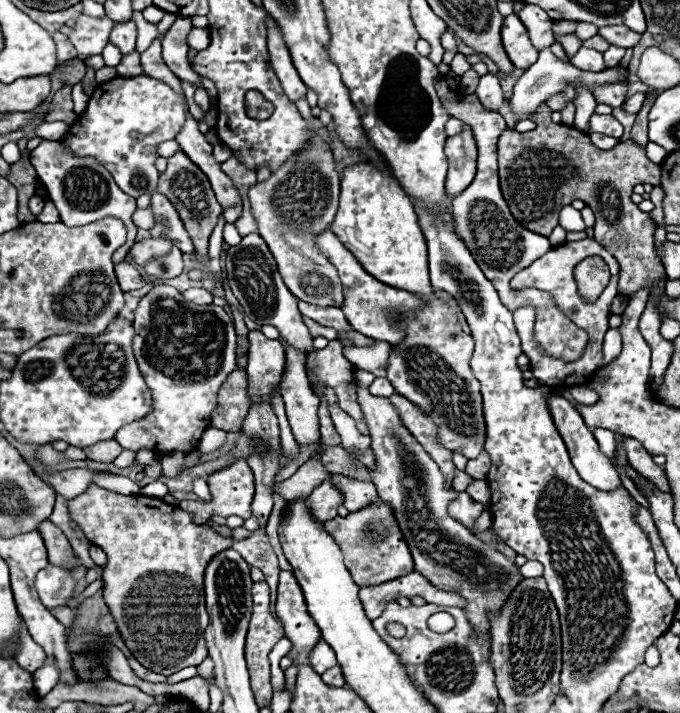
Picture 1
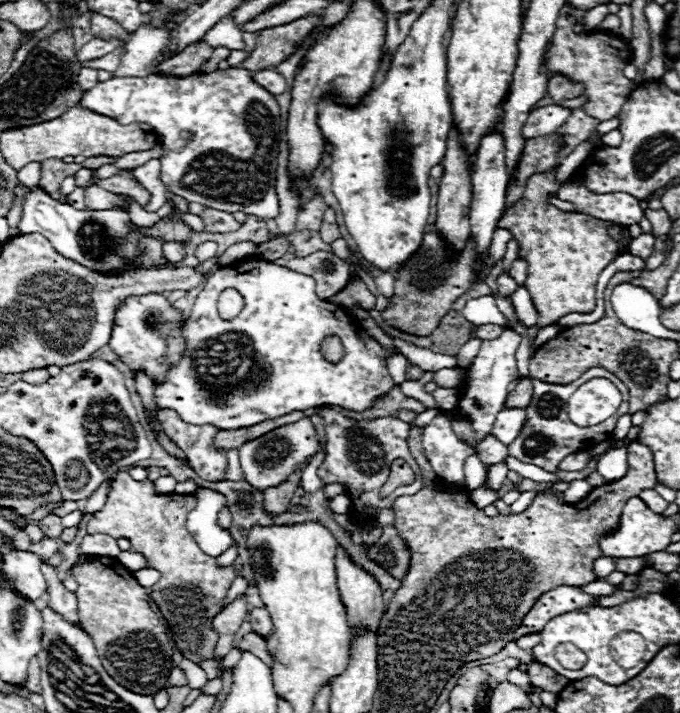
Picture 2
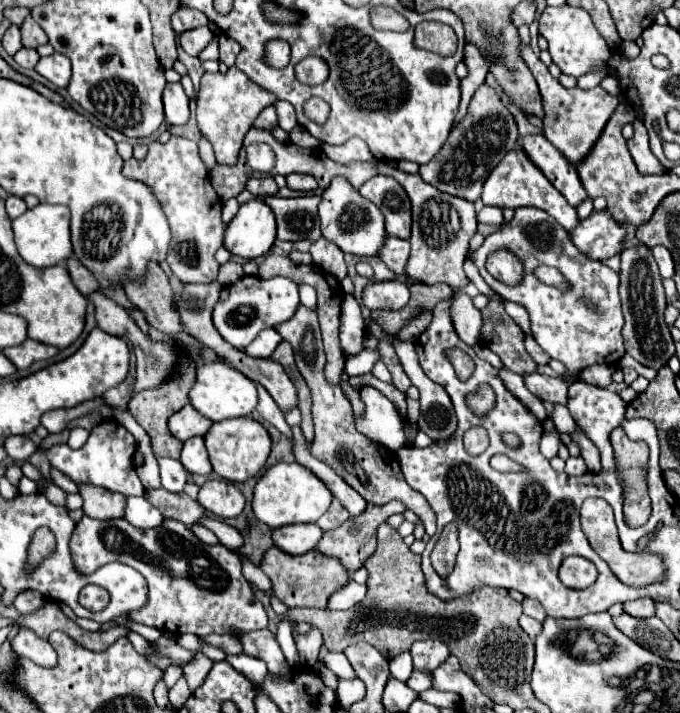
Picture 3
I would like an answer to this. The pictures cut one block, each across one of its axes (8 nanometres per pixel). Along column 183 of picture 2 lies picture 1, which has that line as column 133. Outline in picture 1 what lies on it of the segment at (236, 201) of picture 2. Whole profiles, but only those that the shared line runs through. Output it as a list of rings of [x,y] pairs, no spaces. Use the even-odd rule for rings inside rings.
[[[134,76],[114,78],[100,84],[90,102],[88,110],[78,118],[78,124],[70,128],[74,144],[70,148],[78,156],[94,156],[112,174],[120,190],[138,198],[144,192],[154,192],[160,172],[154,166],[156,144],[160,140],[172,140],[184,124],[184,98],[172,92],[164,82]]]

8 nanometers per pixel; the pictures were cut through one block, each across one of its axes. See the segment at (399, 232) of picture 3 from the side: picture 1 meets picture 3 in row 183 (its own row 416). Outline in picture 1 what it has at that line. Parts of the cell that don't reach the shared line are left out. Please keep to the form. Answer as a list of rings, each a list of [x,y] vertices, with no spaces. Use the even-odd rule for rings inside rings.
[[[358,388],[358,400],[366,414],[372,450],[378,460],[378,468],[372,470],[372,482],[376,484],[380,498],[394,508],[400,530],[414,556],[416,570],[428,576],[428,580],[432,580],[438,588],[448,588],[464,596],[468,600],[464,610],[468,612],[476,632],[490,632],[490,618],[486,612],[500,610],[514,584],[522,580],[518,566],[496,548],[482,542],[476,534],[470,534],[464,524],[456,522],[448,514],[448,502],[456,496],[456,490],[444,490],[444,476],[440,468],[436,468],[436,462],[400,424],[400,418],[388,398],[376,398],[368,392],[368,388]]]

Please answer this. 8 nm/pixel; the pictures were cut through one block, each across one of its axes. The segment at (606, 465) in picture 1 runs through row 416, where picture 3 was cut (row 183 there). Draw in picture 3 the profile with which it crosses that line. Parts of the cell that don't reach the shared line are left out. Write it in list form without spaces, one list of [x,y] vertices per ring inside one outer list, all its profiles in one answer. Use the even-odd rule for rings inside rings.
[[[542,134],[520,136],[518,146],[526,150],[530,160],[544,172],[544,176],[554,184],[554,188],[558,192],[562,192],[562,196],[572,206],[578,206],[588,198],[588,194],[578,178],[576,166],[572,166],[570,160],[556,146],[552,146]]]

